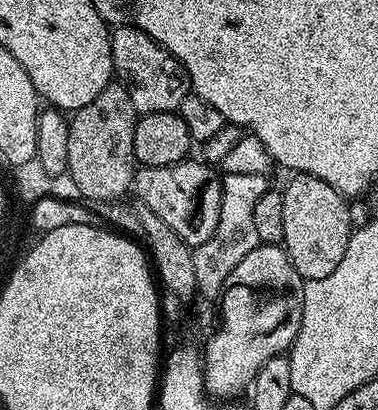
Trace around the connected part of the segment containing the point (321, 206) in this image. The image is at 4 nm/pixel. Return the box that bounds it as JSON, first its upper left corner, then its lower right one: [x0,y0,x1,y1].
[282,174,354,281]

